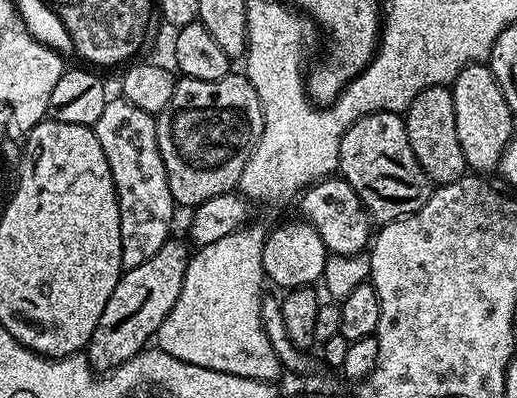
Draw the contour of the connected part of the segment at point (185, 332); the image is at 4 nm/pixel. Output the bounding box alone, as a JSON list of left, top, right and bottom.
[156,224,284,382]

